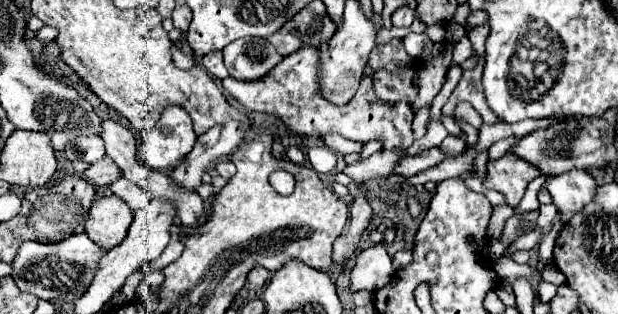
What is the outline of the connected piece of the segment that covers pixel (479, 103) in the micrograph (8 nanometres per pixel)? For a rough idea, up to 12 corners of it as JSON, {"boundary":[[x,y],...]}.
{"boundary":[[485,56],[463,70],[443,114],[453,114],[457,102],[469,101],[486,124],[498,122],[483,94]]}

